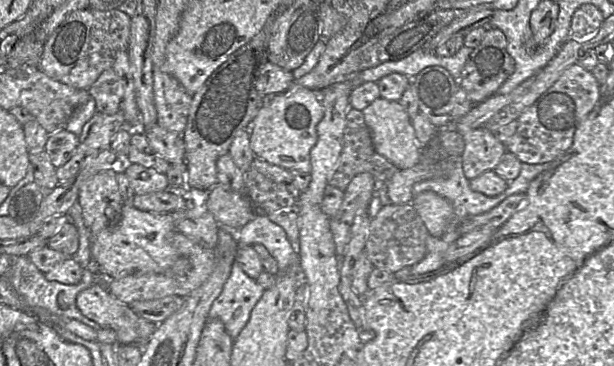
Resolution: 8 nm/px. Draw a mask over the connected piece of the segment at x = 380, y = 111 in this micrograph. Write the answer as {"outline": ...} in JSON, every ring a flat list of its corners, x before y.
{"outline":[[378,98,362,112,370,131,374,148,378,154,385,157,399,170,411,168,418,163,421,149,417,142,411,119,398,102]]}

